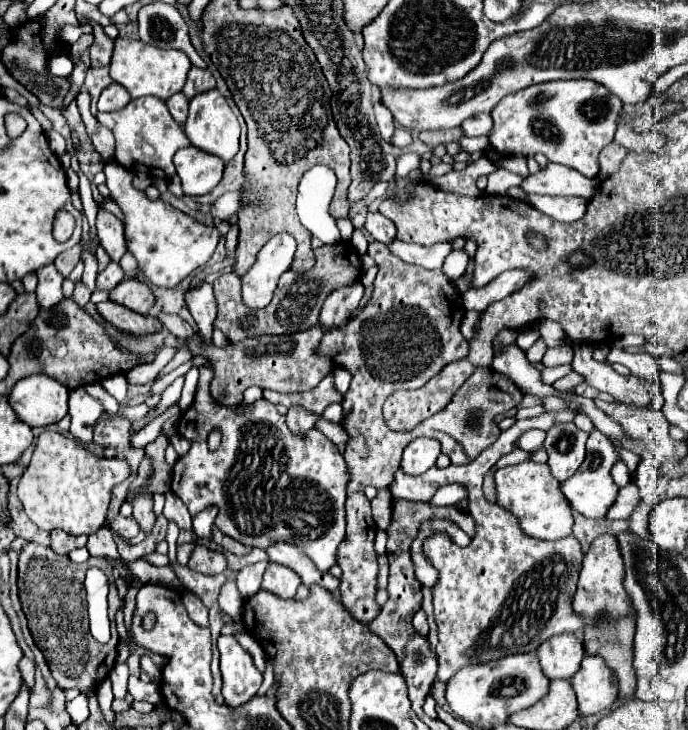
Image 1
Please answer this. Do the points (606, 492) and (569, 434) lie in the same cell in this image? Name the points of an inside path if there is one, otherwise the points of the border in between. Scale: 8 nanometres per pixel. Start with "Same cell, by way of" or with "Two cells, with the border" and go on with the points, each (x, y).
Two cells, with the border (561, 484), (564, 481), (570, 480), (570, 477), (577, 473), (578, 467), (584, 462), (585, 446), (589, 434)

